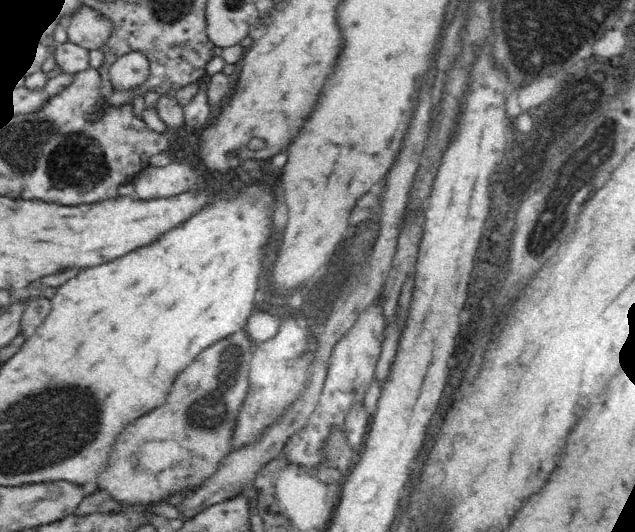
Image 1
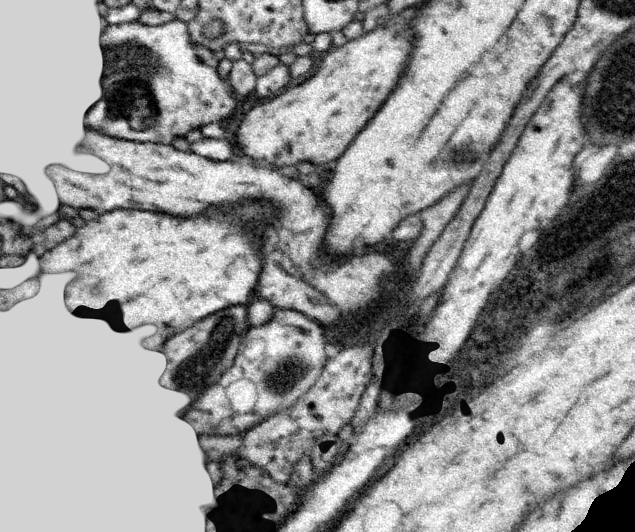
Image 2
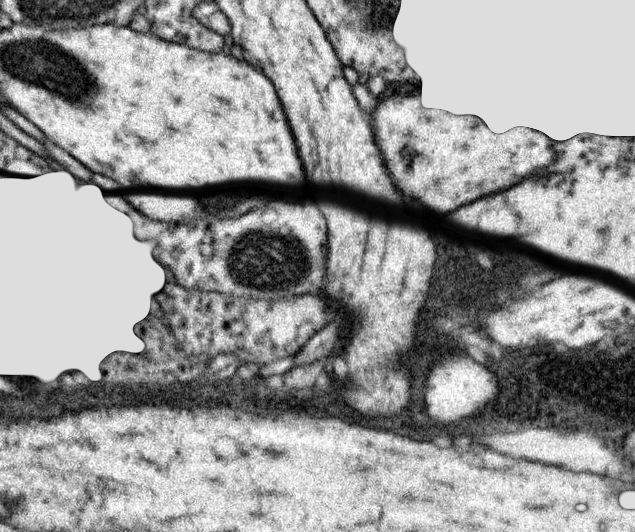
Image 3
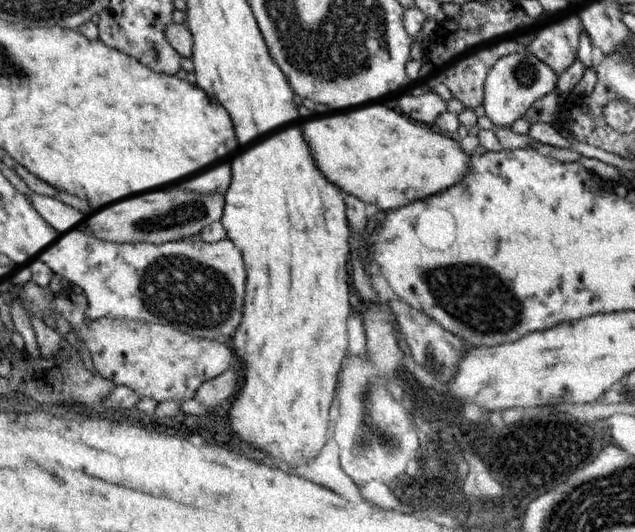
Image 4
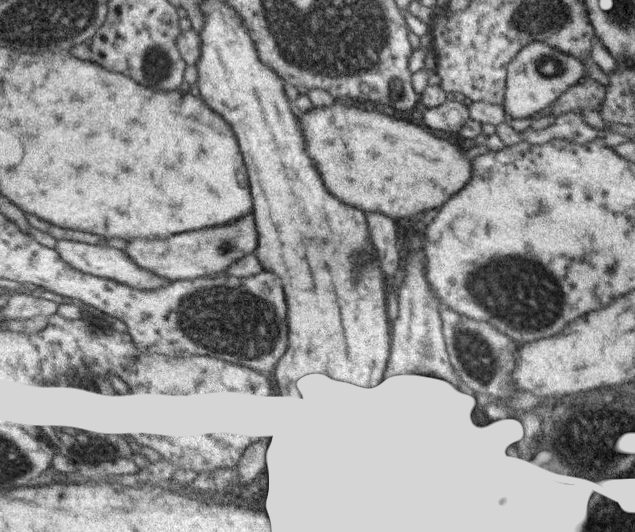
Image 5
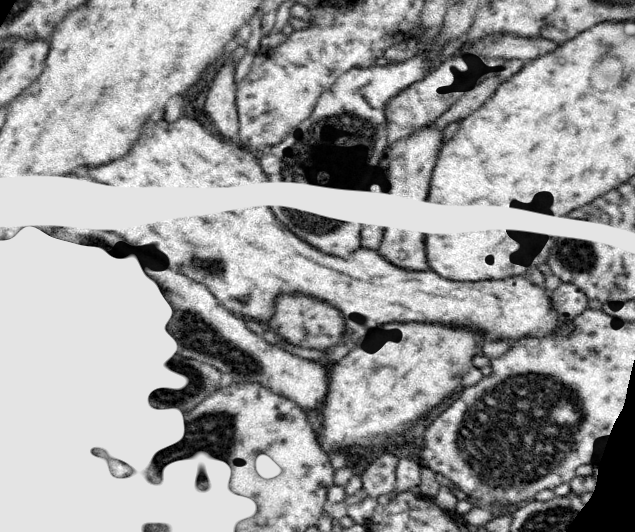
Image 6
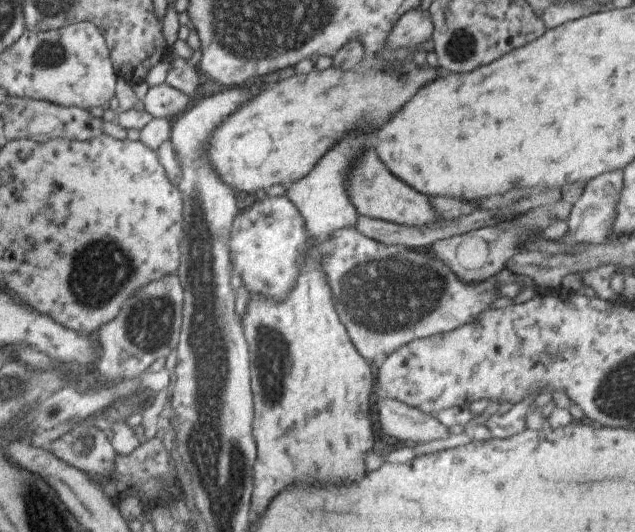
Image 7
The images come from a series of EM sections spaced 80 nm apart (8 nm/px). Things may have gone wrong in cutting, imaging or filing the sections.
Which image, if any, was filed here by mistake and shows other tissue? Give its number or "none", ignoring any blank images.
none

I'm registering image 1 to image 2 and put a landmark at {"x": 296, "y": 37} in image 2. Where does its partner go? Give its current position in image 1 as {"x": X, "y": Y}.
{"x": 212, "y": 52}

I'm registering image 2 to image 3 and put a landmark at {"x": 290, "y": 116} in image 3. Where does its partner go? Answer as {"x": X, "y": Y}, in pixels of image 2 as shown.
{"x": 170, "y": 218}

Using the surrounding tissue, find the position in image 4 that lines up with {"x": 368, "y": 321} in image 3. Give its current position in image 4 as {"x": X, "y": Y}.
{"x": 282, "y": 362}

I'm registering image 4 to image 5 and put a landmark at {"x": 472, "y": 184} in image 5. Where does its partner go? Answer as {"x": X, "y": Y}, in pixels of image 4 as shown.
{"x": 447, "y": 184}

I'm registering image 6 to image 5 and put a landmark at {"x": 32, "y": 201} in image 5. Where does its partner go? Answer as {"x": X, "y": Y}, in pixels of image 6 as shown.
{"x": 545, "y": 71}

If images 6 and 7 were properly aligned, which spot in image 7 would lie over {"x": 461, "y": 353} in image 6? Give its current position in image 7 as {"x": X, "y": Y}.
{"x": 317, "y": 92}

